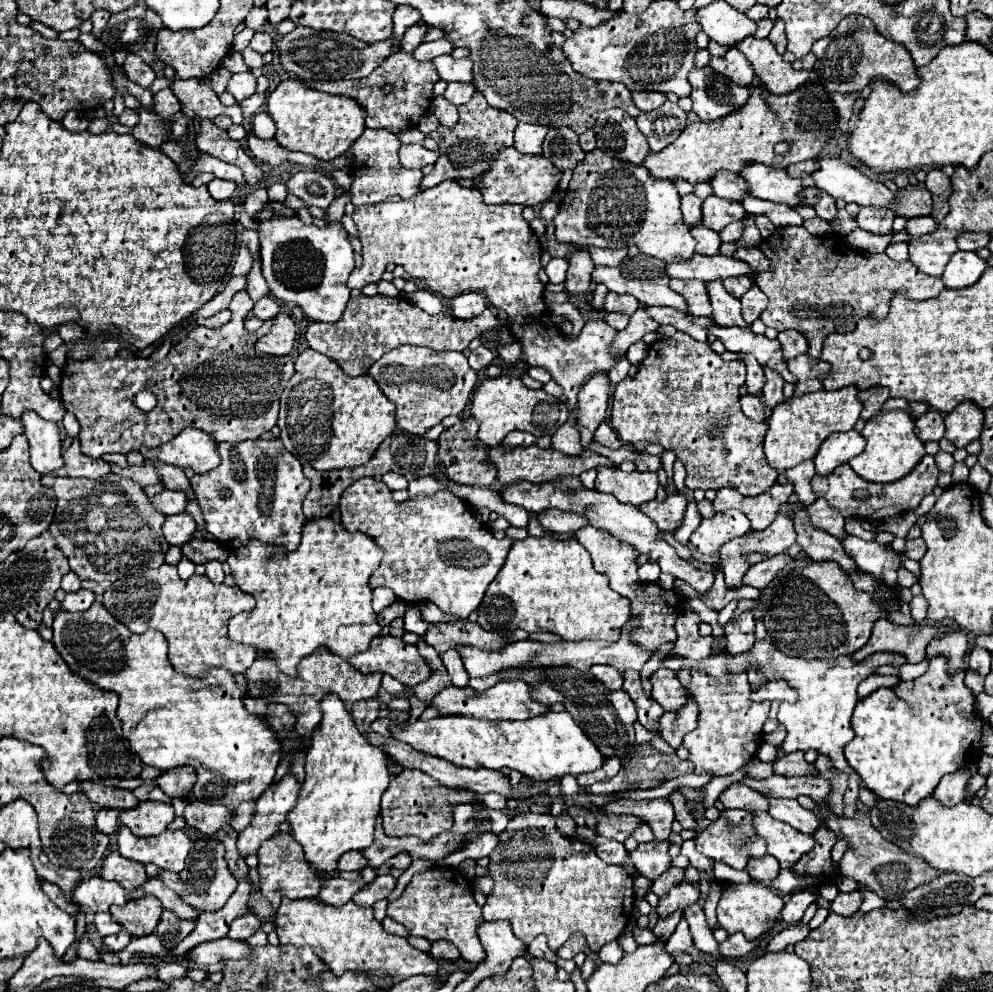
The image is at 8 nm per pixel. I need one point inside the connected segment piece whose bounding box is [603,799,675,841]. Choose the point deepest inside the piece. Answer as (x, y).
(658, 813)

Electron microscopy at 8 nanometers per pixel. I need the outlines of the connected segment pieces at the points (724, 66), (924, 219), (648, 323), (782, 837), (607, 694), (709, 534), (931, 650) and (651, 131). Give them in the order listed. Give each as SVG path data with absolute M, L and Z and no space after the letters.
M731 47L727 51L727 55L723 55L723 57L711 57L709 67L719 71L721 75L729 77L737 85L745 85L745 87L749 87L755 77L753 67L749 67L749 61L745 59L745 55L741 55L741 51L737 47Z
M927 215L914 217L907 221L905 229L909 231L909 237L919 237L919 235L925 235L937 229L937 221L933 221L933 218Z
M641 305L629 319L629 325L619 331L619 335L615 337L613 343L613 353L625 353L629 349L629 345L637 343L645 333L649 331L657 331L659 323L653 323L653 319L649 319L649 315L645 315L645 305Z
M753 811L751 817L757 837L767 841L767 853L777 857L785 869L793 867L793 863L815 845L811 835L805 835L787 823L773 819L767 811Z
M553 667L545 681L533 685L533 697L541 703L565 703L565 709L573 715L575 723L585 731L585 735L597 745L605 757L623 757L635 741L633 723L637 719L635 705L625 691L609 691L603 683L595 681L593 675L573 671L573 667Z
M741 511L715 513L711 519L703 519L697 531L691 535L691 545L703 555L713 555L727 541L751 531L747 517Z
M953 631L953 633L945 633L939 639L933 639L927 645L927 657L937 657L937 655L945 655L949 659L949 667L951 671L959 671L959 669L967 669L963 655L967 653L967 635Z
M663 103L659 109L641 113L637 117L637 127L647 137L651 151L661 151L673 143L685 129L687 113L677 103Z

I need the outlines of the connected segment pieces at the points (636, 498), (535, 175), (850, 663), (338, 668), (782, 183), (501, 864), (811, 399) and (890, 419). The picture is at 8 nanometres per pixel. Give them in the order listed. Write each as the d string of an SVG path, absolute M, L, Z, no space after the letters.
M615 465L615 467L599 467L597 473L599 475L595 481L595 489L601 493L615 495L621 503L639 507L657 497L659 479L657 479L657 473L653 471L623 473Z
M507 147L495 155L491 169L477 181L477 189L483 193L485 203L519 203L525 207L535 207L551 199L559 179L561 171L543 155L523 155L515 147Z
M759 639L751 651L747 653L739 653L739 655L731 655L731 653L721 653L715 657L709 657L705 661L693 661L693 659L685 659L681 655L667 655L661 659L663 661L677 661L681 663L681 669L697 669L697 671L705 671L711 677L723 677L723 675L737 675L737 671L749 671L749 663L757 663L757 669L765 675L765 677L783 677L785 681L789 681L791 687L795 687L799 691L799 699L793 705L783 703L779 707L777 719L781 725L785 725L787 729L787 737L781 743L785 753L793 753L793 751L807 751L807 749L815 749L823 755L829 755L833 765L839 771L845 771L849 775L849 787L843 795L843 803L845 803L845 811L843 817L853 817L857 813L857 793L859 793L859 775L849 767L847 759L843 757L843 749L845 745L855 737L851 733L851 717L853 717L853 709L859 701L857 697L857 685L869 677L875 667L879 665L903 665L905 657L897 655L897 653L873 653L867 659L855 663L851 657L837 657L837 659L801 659L801 657L787 657L785 653L777 651L777 647L773 647L771 639Z
M319 647L315 653L301 659L301 663L297 665L297 675L295 677L283 675L281 671L277 671L277 663L273 663L273 659L265 659L261 655L253 661L249 671L245 671L243 679L245 679L245 687L247 687L249 697L287 705L287 709L295 715L295 721L297 721L295 731L301 737L309 737L321 721L321 715L323 715L321 707L319 707L321 695L335 693L345 703L355 703L355 701L361 701L361 699L375 697L377 691L379 691L379 685L381 685L381 673L361 675L351 663L345 663L339 655L333 655L327 647Z
M745 163L739 175L745 179L749 193L757 199L785 203L789 207L801 205L799 191L803 189L803 183L801 179L787 177L785 169L767 167L763 163Z
M515 815L509 821L507 829L499 835L499 845L489 859L489 873L495 881L495 887L487 895L487 903L483 905L483 919L509 921L517 939L521 939L525 945L543 933L549 941L549 949L557 951L561 945L567 943L571 935L581 933L587 941L587 947L597 953L605 943L611 943L621 933L625 923L633 917L633 877L623 867L603 863L597 857L593 845L573 837L563 837L555 827L553 815Z
M845 387L837 391L815 391L799 397L785 399L779 403L769 417L769 431L763 443L765 457L769 465L777 471L787 471L807 459L813 459L819 445L835 431L849 431L859 421L863 403L857 399L855 387Z
M885 411L881 415L871 417L865 421L861 429L861 437L865 439L865 449L861 455L853 457L849 465L857 475L861 475L867 481L875 483L891 483L907 475L925 455L923 443L915 437L915 423L905 411Z

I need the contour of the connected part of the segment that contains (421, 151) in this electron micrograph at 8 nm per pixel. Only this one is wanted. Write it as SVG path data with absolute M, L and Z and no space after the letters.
M421 143L417 145L401 145L399 149L399 161L405 169L421 169L425 165L433 165L437 161L439 153L425 149Z

